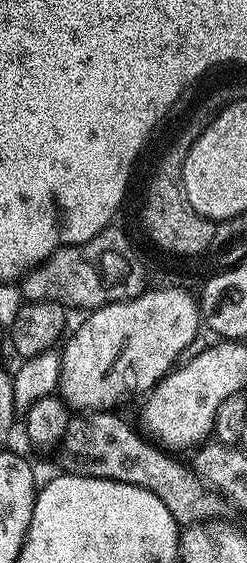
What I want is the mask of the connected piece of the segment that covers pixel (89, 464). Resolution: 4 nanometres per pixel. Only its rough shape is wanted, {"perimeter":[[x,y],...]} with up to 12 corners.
{"perimeter":[[114,411],[74,415],[68,473],[149,488],[177,520],[222,515],[192,467]]}

